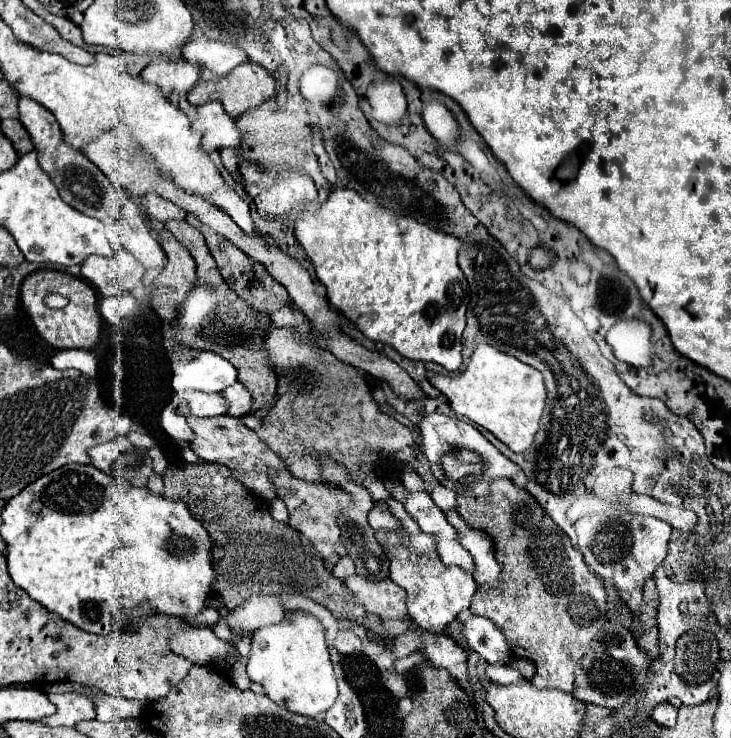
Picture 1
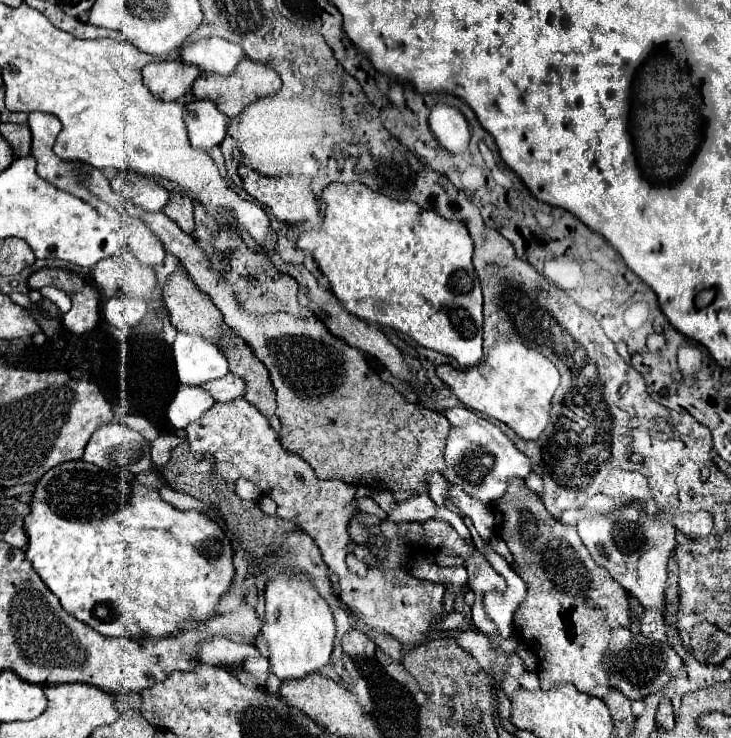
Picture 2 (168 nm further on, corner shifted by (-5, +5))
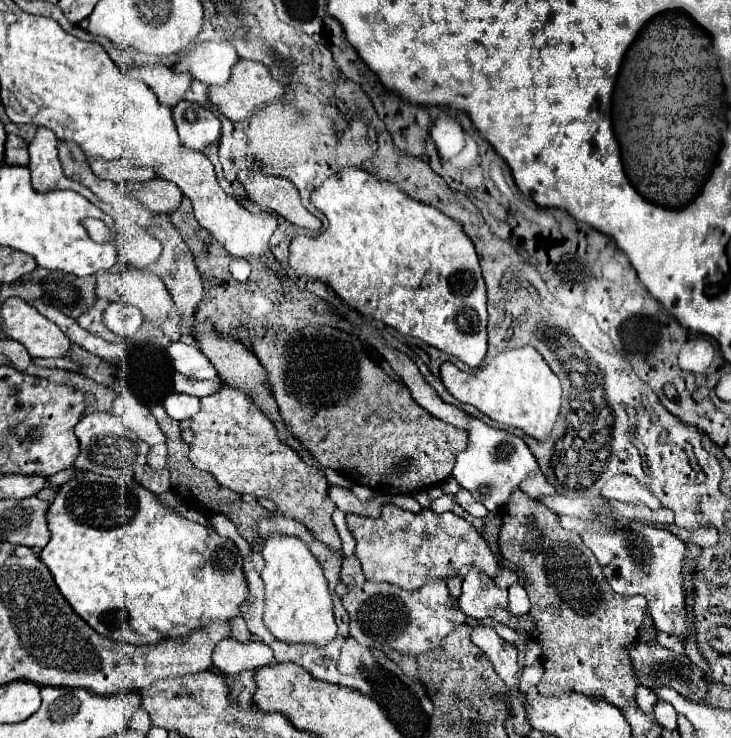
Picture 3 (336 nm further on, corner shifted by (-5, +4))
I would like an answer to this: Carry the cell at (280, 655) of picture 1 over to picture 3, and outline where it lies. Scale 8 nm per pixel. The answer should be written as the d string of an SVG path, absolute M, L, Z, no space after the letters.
M279 534L265 540L261 556L265 558L261 578L265 582L263 622L267 630L285 644L327 646L337 634L337 624L333 618L333 602L327 590L327 580L315 556L301 540Z

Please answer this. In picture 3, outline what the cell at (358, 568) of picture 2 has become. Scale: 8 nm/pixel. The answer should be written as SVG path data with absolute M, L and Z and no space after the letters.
M345 556L343 558L341 580L347 586L363 586L365 584L365 576L363 576L363 570L361 570L361 562L355 556Z

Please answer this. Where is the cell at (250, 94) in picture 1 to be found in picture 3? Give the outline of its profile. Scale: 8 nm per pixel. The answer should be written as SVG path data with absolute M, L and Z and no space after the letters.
M239 60L233 68L233 76L229 78L227 84L223 86L209 86L209 92L207 92L207 98L209 102L221 112L225 114L229 120L233 122L241 122L243 118L247 118L251 112L255 112L257 108L281 98L285 92L283 84L275 82L271 78L271 72L269 68L265 68L263 64L259 62L251 62L251 60Z

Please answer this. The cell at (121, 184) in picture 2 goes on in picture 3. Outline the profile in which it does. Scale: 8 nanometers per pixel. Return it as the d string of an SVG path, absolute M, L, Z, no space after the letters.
M93 160L91 170L95 176L121 184L121 182L133 182L133 184L145 184L155 178L155 170L151 168L133 168L123 162L103 162L103 160Z

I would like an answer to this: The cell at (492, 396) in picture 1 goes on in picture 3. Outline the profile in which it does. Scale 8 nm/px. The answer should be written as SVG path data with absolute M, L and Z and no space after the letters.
M533 346L503 350L483 368L461 372L455 364L443 362L441 380L445 388L465 404L473 404L491 420L523 430L525 434L545 440L553 430L561 406L561 384L543 356Z

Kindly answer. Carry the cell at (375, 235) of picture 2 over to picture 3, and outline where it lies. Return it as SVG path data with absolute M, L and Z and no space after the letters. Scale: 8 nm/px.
M343 168L337 174L333 174L331 178L327 178L323 182L323 186L317 188L311 194L311 202L327 216L329 226L327 226L325 232L321 232L315 238L309 238L309 236L293 238L293 242L289 246L289 250L291 250L289 264L295 268L295 272L305 274L309 278L317 278L317 280L329 284L341 296L341 300L345 304L349 304L351 308L355 308L361 316L385 322L387 326L399 330L401 334L415 336L415 338L423 340L425 344L429 344L429 346L433 346L433 348L437 348L441 352L457 356L461 362L465 362L471 368L481 364L481 360L485 358L485 352L487 352L487 330L485 330L485 326L487 326L487 298L485 298L485 282L483 282L483 276L481 276L481 268L479 268L479 260L477 260L477 254L475 254L475 246L473 246L471 238L463 232L463 226L457 220L445 216L441 210L437 210L433 206L427 206L427 204L423 204L419 200L413 200L411 196L403 194L397 184L381 182L381 180L373 178L371 174L359 170L359 168Z

